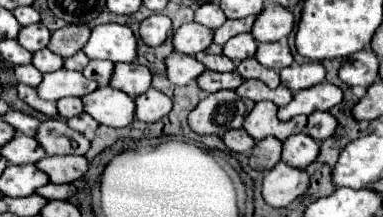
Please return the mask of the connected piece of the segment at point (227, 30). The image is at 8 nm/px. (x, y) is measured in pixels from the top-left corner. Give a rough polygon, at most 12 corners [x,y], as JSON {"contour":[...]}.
{"contour":[[254,16],[226,20],[214,30],[214,44],[226,44],[240,32],[250,32]]}

